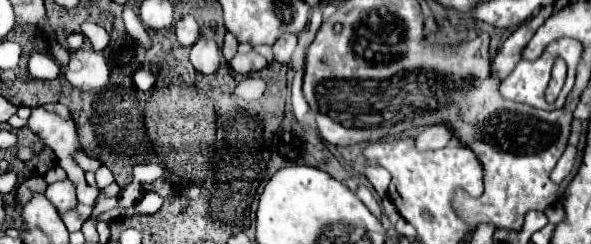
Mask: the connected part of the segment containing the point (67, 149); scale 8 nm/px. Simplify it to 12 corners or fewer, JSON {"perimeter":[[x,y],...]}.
{"perimeter":[[33,108],[27,128],[57,154],[75,184],[79,204],[99,190],[71,158],[81,148],[73,120]]}

